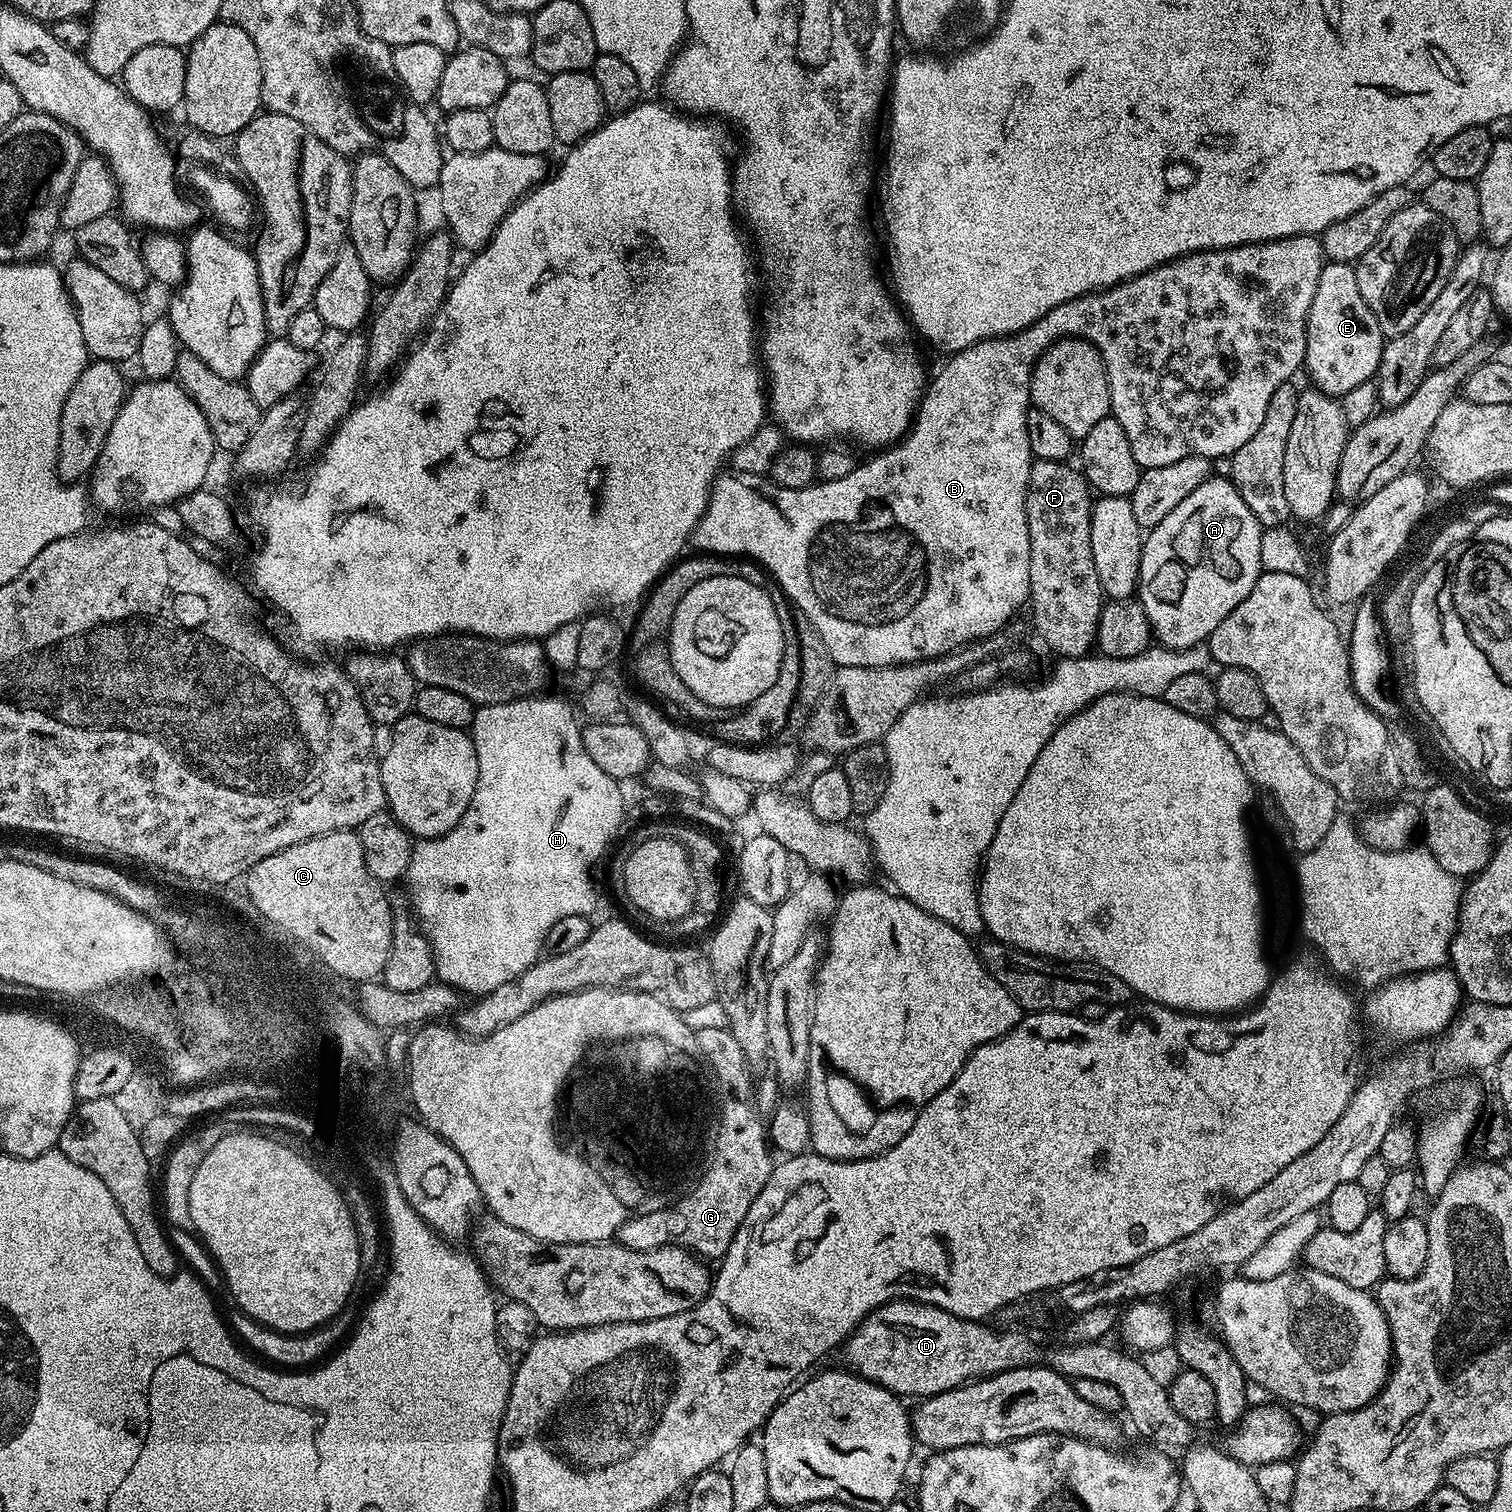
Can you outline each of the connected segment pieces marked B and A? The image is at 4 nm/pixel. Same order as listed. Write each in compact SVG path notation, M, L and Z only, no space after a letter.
M1291 236L1281 240L1265 240L1262 244L1243 244L1237 248L1215 248L1205 252L1191 252L1188 256L1179 256L1177 260L1172 260L1168 264L1163 264L1157 268L1151 268L1149 272L1143 272L1134 278L1124 280L1121 284L1116 284L1112 288L1101 288L1099 292L1091 292L1085 296L1074 298L1070 302L1062 302L1062 306L1054 306L1054 310L1046 310L1046 314L1042 314L1042 318L1038 318L1038 322L1034 322L1026 330L1015 332L1013 336L994 336L991 340L983 340L961 352L951 353L945 359L948 361L945 362L944 369L933 380L931 377L930 383L925 387L920 397L920 407L916 409L916 419L912 421L912 426L908 429L908 435L903 440L897 440L895 444L869 455L872 457L865 464L864 461L857 463L856 468L850 470L850 474L846 474L846 478L813 482L809 488L786 490L782 486L772 483L771 479L764 476L751 476L745 472L733 471L732 476L727 476L727 474L717 476L715 484L712 485L712 493L708 499L706 510L702 514L698 526L692 531L691 543L693 545L697 544L700 547L697 549L704 554L723 554L741 558L747 557L746 555L753 556L757 560L755 563L765 569L771 579L780 583L782 590L794 605L795 611L806 614L806 618L810 618L814 630L818 630L818 634L822 634L822 642L826 642L826 650L830 650L830 658L837 666L842 668L846 666L881 668L882 666L894 666L895 664L913 664L919 660L932 660L936 656L944 656L947 652L954 652L957 648L963 648L965 644L985 640L987 636L997 635L1007 626L1008 619L1023 604L1025 607L1030 600L1028 595L1030 590L1030 534L1026 526L1026 490L1030 482L1030 470L1032 469L1034 457L1030 450L1030 438L1026 435L1026 418L1028 417L1028 409L1032 404L1032 371L1035 370L1036 364L1040 361L1046 349L1058 340L1075 338L1085 340L1087 344L1093 344L1100 351L1100 357L1108 375L1108 382L1112 386L1111 415L1115 416L1116 421L1122 426L1122 430L1126 430L1126 438L1130 438L1130 450L1134 450L1134 462L1138 462L1138 466L1142 470L1157 468L1158 466L1170 466L1174 462L1179 462L1182 458L1190 458L1191 456L1201 456L1213 462L1219 461L1219 456L1231 458L1238 450L1242 450L1242 446L1246 446L1246 442L1250 442L1250 438L1254 438L1258 426L1262 426L1262 418L1266 418L1266 406L1270 406L1270 398L1274 398L1274 390L1278 390L1278 386L1289 383L1293 379L1292 375L1298 370L1301 371L1304 355L1306 354L1306 322L1310 314L1310 302L1314 302L1314 290L1318 290L1318 278L1322 278L1325 263L1324 245L1316 236Z
M1216 474L1144 536L1138 599L1153 637L1163 647L1179 650L1205 643L1218 622L1254 590L1262 571L1261 531L1231 479Z

